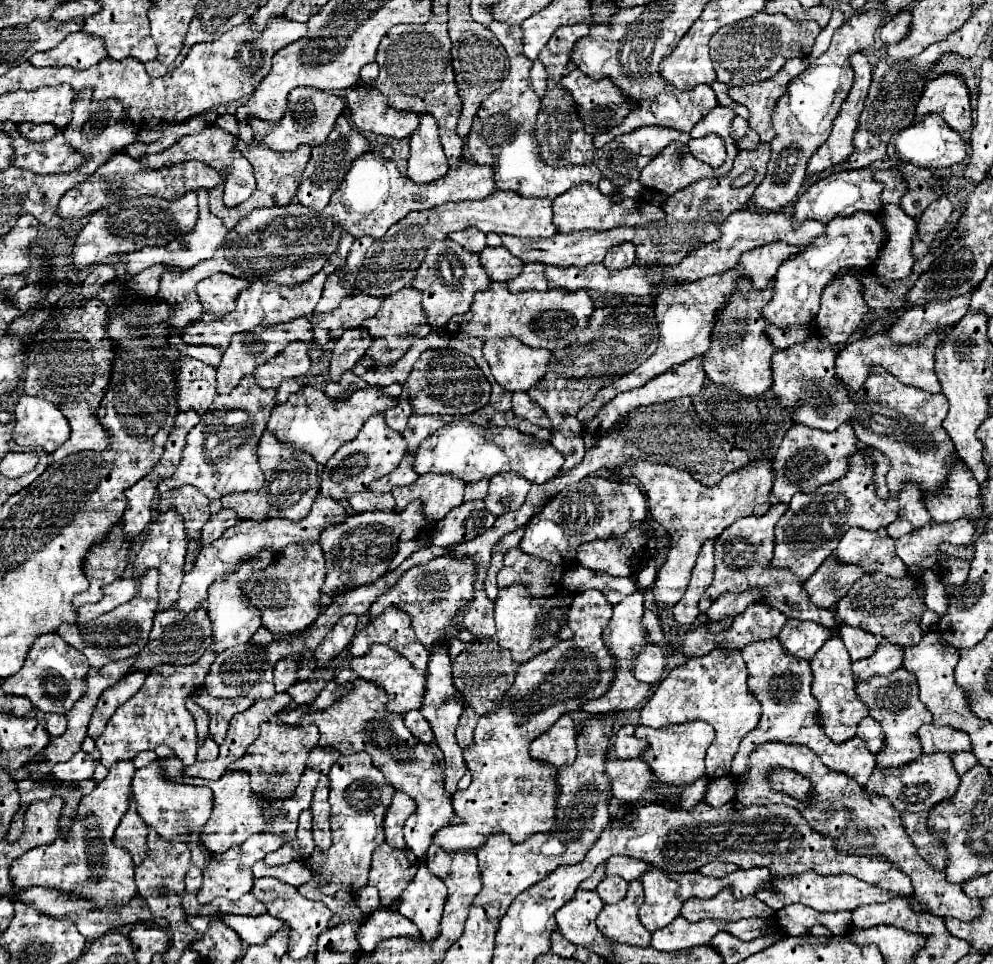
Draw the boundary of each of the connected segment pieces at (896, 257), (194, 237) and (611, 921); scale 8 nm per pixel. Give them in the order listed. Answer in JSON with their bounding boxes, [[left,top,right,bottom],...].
[[874,205,916,281],[122,189,228,275],[596,879,651,947]]

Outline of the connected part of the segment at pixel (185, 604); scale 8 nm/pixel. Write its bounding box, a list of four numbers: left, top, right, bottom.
[178,495,346,613]

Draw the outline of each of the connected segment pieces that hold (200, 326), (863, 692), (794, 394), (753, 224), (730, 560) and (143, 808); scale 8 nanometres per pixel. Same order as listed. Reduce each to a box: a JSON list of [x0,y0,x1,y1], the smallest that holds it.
[[182,273,328,349],[856,667,932,769],[772,335,956,495],[650,209,826,285],[700,503,838,631],[132,763,212,841]]

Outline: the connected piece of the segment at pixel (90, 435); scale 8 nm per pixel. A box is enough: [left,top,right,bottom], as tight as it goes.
[56,403,108,457]

